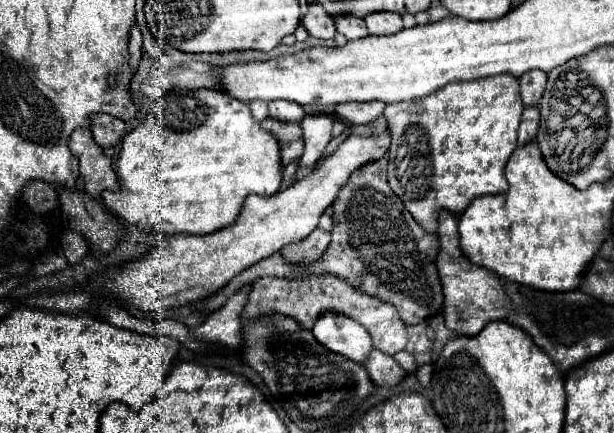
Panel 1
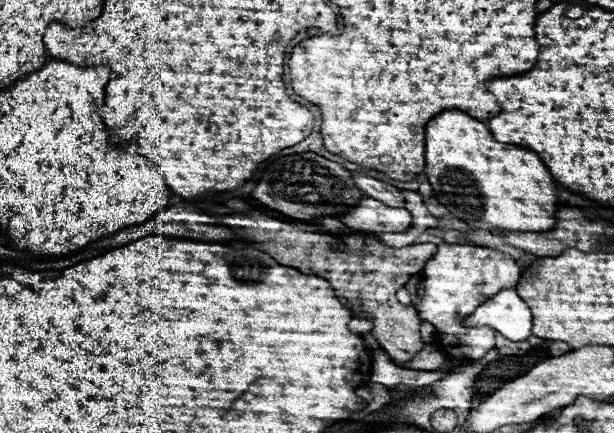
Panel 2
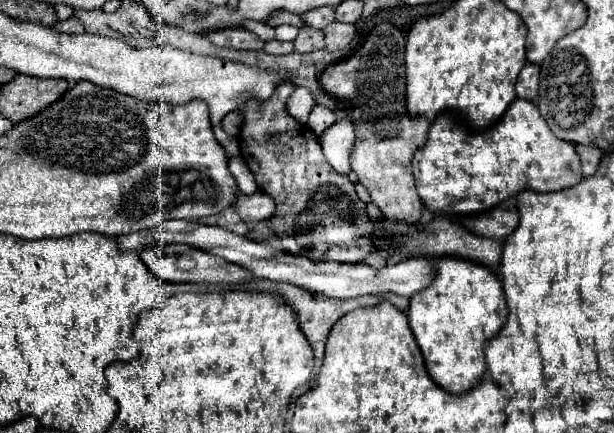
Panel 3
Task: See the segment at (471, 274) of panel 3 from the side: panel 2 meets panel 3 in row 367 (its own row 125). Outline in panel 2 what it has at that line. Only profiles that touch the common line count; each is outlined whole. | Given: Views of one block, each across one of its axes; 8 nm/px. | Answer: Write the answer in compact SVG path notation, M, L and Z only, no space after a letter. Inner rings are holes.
M444 110L426 124L426 176L434 196L472 230L544 232L554 226L556 182L536 152L494 140L482 120Z

